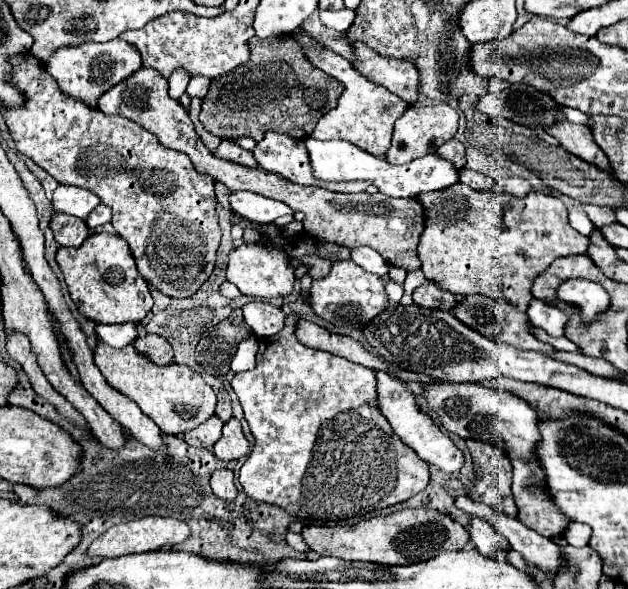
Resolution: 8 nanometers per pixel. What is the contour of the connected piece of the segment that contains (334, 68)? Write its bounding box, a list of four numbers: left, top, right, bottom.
[303,43,407,155]

